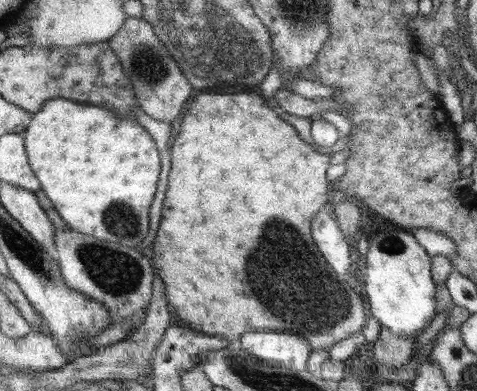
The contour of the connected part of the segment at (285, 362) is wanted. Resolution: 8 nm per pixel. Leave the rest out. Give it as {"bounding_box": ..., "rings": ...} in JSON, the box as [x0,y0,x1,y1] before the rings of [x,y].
{"bounding_box":[236,331,310,371],"rings":[[[250,331],[242,335],[236,345],[269,365],[296,371],[306,369],[310,355],[308,339],[288,331]]]}

